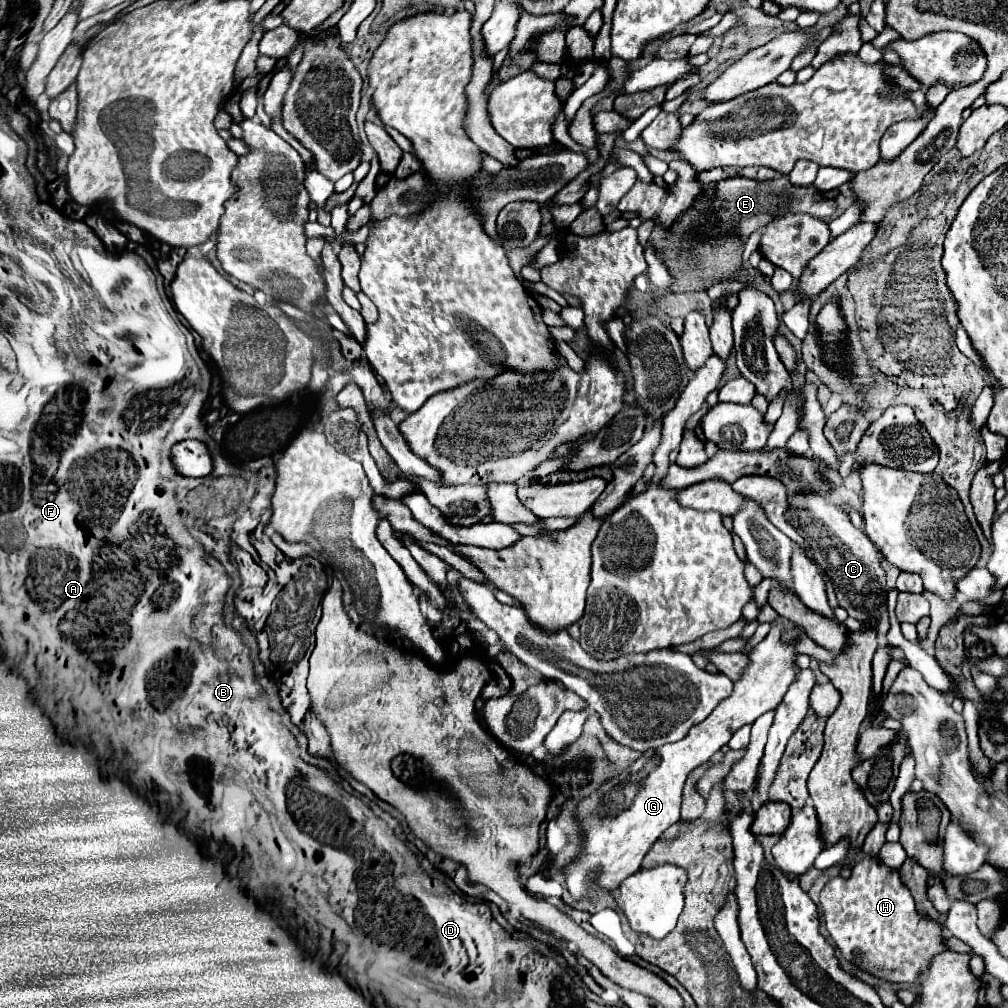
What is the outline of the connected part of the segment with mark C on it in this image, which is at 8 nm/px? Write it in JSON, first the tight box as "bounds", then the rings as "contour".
{"bounds":[785,492,887,636],"contour":[[[795,492],[787,502],[789,508],[785,518],[807,540],[813,552],[813,560],[833,580],[839,606],[861,624],[875,624],[883,636],[887,632],[885,572],[879,564],[879,552],[873,548],[873,542],[861,530],[857,530],[849,516],[833,506],[821,492]]]}

